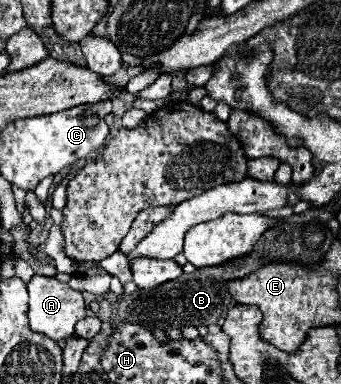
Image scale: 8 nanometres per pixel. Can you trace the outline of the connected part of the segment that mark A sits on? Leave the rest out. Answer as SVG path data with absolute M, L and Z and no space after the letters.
M34 274L32 280L28 282L28 294L30 294L30 308L28 308L26 316L30 320L30 328L56 342L70 338L74 334L76 322L86 318L86 304L84 304L82 294L72 290L68 284L60 282L54 276Z

